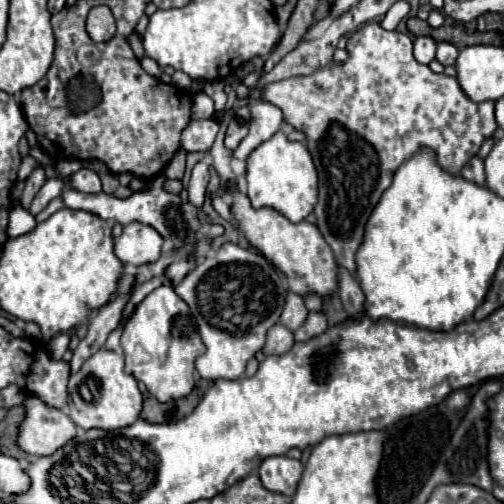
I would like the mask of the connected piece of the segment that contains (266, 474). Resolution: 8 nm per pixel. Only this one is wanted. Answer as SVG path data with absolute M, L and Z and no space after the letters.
M270 456L260 464L258 476L268 490L292 496L302 476L302 462L288 456Z

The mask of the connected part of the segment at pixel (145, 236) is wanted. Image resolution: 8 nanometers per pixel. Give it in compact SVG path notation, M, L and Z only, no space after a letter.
M130 222L114 240L114 252L126 266L156 262L162 250L162 236L142 222Z

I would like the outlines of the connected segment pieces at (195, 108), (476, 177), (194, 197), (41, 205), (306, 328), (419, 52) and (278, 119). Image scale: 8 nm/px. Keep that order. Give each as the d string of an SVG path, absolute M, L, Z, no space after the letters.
M198 92L192 102L192 118L200 120L200 118L212 118L212 116L214 116L214 100L204 92Z
M474 156L474 158L464 166L462 178L464 178L464 180L470 180L470 182L474 182L474 184L478 184L478 186L484 186L484 184L486 184L484 162L482 162L478 156Z
M198 162L192 170L192 178L188 184L188 198L190 202L198 208L198 212L202 212L202 204L206 200L206 186L208 186L208 164L206 162Z
M50 178L50 180L46 180L44 186L40 188L40 192L36 194L36 198L32 200L32 206L28 208L30 214L36 216L38 212L42 212L42 210L48 206L50 200L54 200L54 198L58 198L58 196L62 194L62 188L64 188L64 184L62 184L60 178Z
M310 312L306 322L294 332L294 338L298 342L306 342L310 340L310 336L320 336L322 332L326 332L326 328L328 328L328 322L324 312Z
M420 36L414 40L414 58L422 64L430 64L436 56L436 42L430 36Z
M258 100L258 102L250 104L250 112L252 112L250 132L240 142L240 146L234 150L234 156L240 160L246 160L256 146L270 140L280 130L282 120L284 120L282 110L266 100Z

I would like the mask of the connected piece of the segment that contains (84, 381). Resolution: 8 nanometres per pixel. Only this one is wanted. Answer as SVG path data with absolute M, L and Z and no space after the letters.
M98 350L94 356L90 356L82 364L82 368L70 376L68 394L70 408L66 408L66 414L86 430L90 428L118 430L134 424L140 418L142 392L138 388L136 378L124 372L124 356L116 352Z

